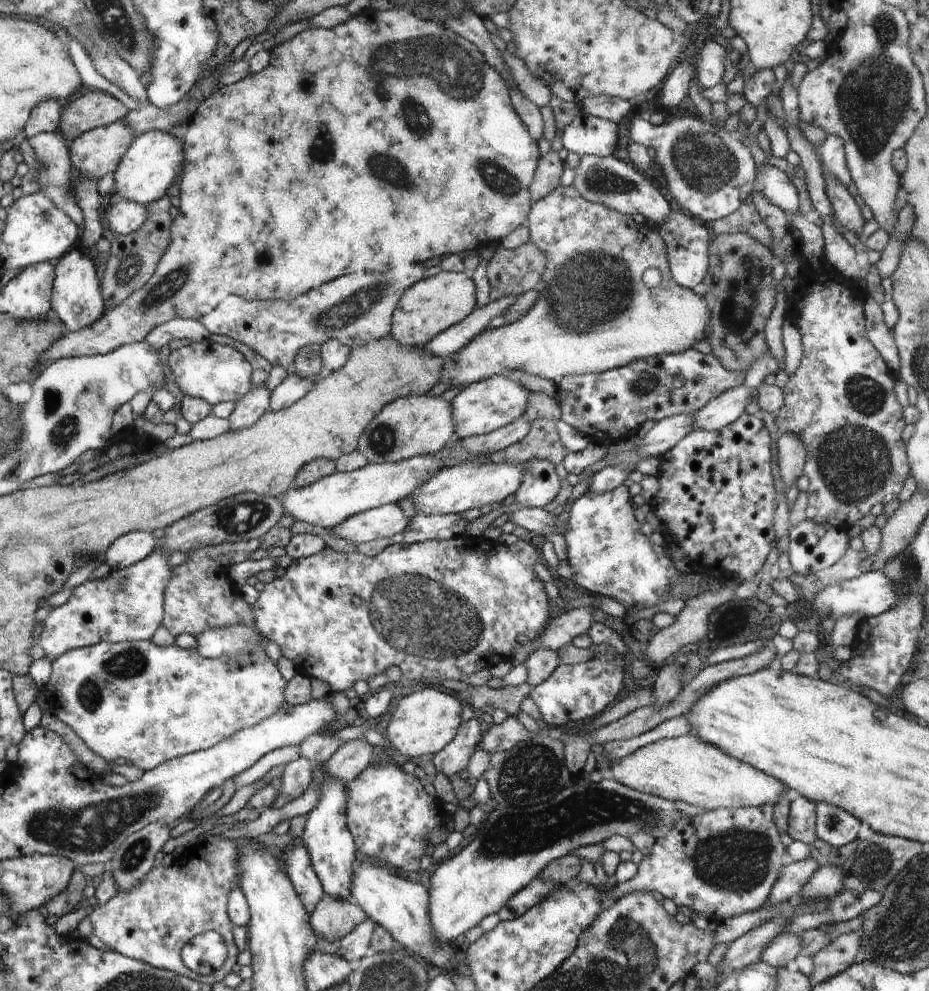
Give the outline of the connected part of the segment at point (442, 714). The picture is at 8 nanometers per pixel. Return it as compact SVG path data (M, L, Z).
M431 683L403 697L388 719L389 723L385 729L390 746L402 760L431 758L456 737L456 732L463 722L461 703L459 697L440 692Z

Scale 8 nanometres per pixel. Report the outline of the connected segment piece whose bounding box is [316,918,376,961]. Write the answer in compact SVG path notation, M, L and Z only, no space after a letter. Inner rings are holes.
M367 918L355 931L332 943L320 938L316 950L340 956L346 961L362 960L368 954L368 948L371 948L370 944L374 928L376 928L376 924L370 918Z

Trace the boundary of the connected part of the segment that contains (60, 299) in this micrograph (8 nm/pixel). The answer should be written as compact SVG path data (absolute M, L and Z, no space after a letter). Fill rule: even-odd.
M72 250L63 256L63 260L55 265L54 286L54 295L51 297L53 311L68 331L78 332L82 328L92 328L102 318L104 304L100 298L100 282L96 276L94 262L88 256L78 250Z

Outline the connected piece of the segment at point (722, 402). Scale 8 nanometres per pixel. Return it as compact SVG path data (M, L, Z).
M742 384L741 386L736 386L736 388L732 388L732 390L728 390L712 398L704 408L694 414L692 426L694 426L696 430L704 430L707 432L722 430L722 428L725 428L728 424L732 424L732 422L738 420L738 418L745 413L745 408L751 403L754 392L755 391L750 390L748 386Z

